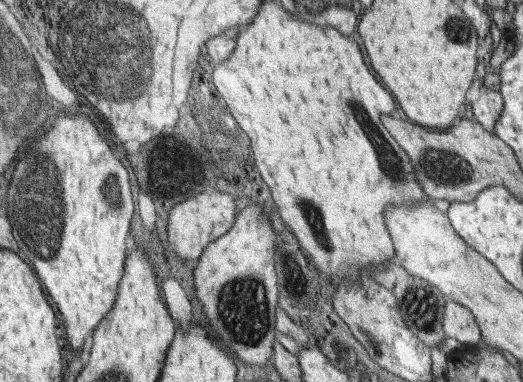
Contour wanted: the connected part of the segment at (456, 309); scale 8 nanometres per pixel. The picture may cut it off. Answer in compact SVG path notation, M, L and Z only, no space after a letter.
M446 301L443 330L448 343L453 345L478 345L482 340L480 328L473 313L466 306L455 301Z

